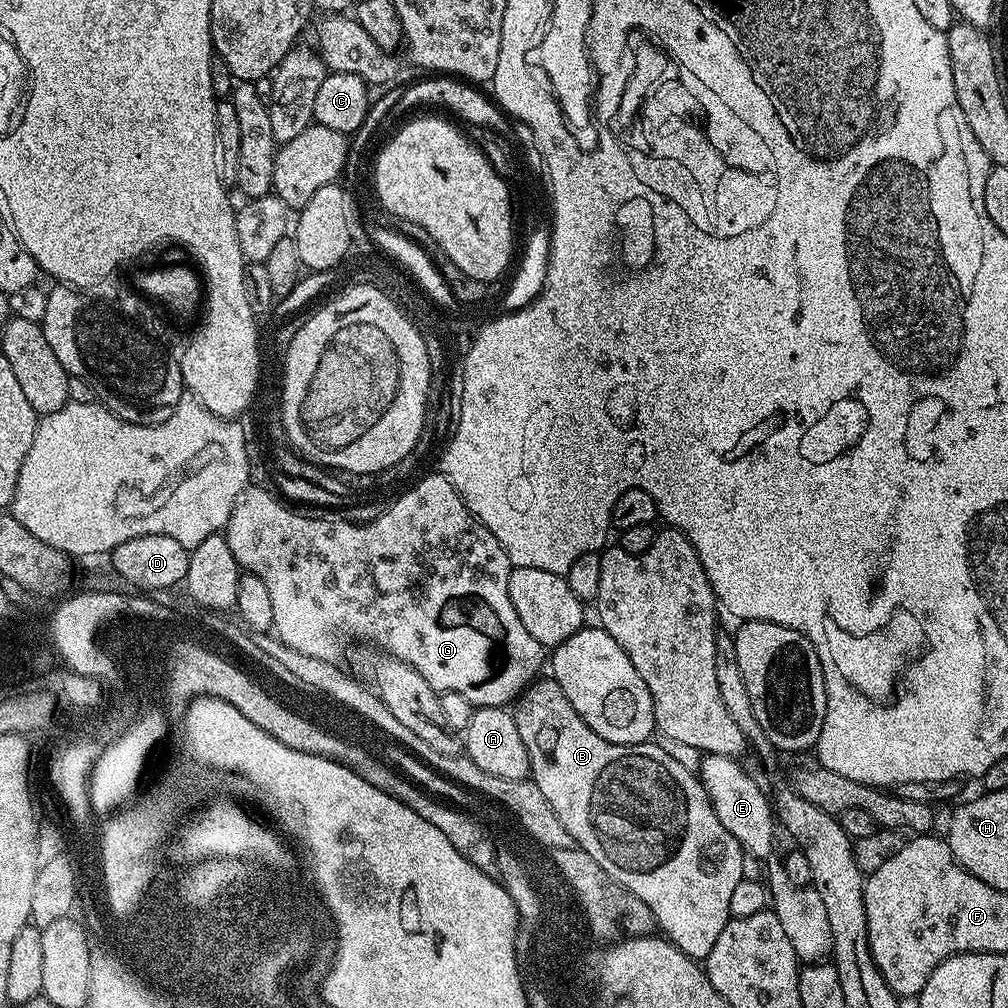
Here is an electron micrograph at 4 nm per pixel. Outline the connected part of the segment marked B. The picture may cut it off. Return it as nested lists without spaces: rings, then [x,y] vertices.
[[[551,678],[533,680],[515,701],[514,715],[518,734],[522,734],[522,742],[528,751],[530,778],[536,783],[538,790],[542,790],[546,802],[550,802],[554,814],[558,814],[558,818],[562,818],[562,826],[566,826],[566,830],[571,834],[573,845],[594,858],[594,861],[610,874],[610,878],[617,880],[626,890],[630,890],[632,894],[636,894],[638,898],[646,902],[646,906],[650,908],[650,913],[655,920],[655,927],[659,931],[665,932],[661,933],[666,937],[668,943],[674,945],[678,951],[686,954],[692,960],[697,962],[707,960],[710,950],[714,950],[714,942],[718,942],[718,934],[722,934],[722,930],[730,919],[730,897],[737,888],[738,882],[745,879],[746,853],[741,848],[738,838],[734,838],[734,834],[730,834],[730,830],[726,830],[726,826],[722,826],[722,822],[718,822],[718,814],[708,800],[708,790],[704,786],[704,781],[693,769],[682,766],[682,762],[670,758],[670,754],[666,754],[666,750],[662,750],[655,742],[615,744],[606,742],[606,738],[594,734],[594,730],[590,730],[590,726],[586,726],[586,722],[580,717],[578,710],[574,710],[574,706],[570,706],[570,698],[566,698],[566,694],[562,694],[562,686],[558,686],[558,682]]]

